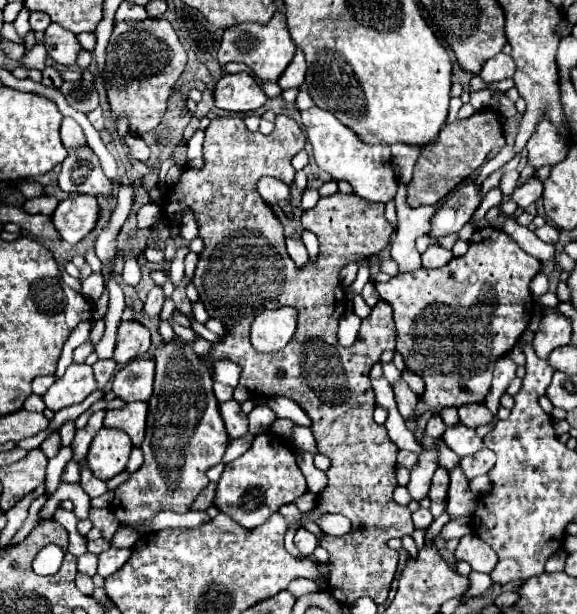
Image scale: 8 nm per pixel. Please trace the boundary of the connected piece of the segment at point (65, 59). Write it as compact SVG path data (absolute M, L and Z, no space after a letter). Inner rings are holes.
M51 23L45 29L45 49L53 57L55 63L69 67L75 63L75 57L81 47L79 47L75 35L69 35L69 31L65 31L61 25Z

